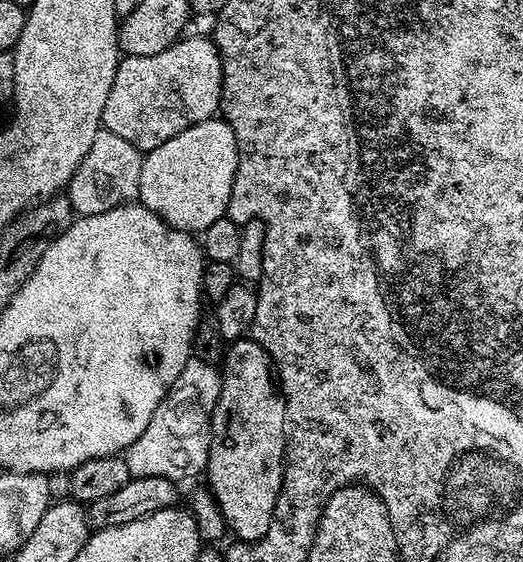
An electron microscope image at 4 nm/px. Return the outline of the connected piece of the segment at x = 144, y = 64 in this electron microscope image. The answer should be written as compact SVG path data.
M180 38L163 53L151 53L151 57L126 55L118 62L115 85L111 85L107 105L103 105L101 122L104 130L146 153L183 130L214 118L221 106L222 85L221 54L212 38Z

